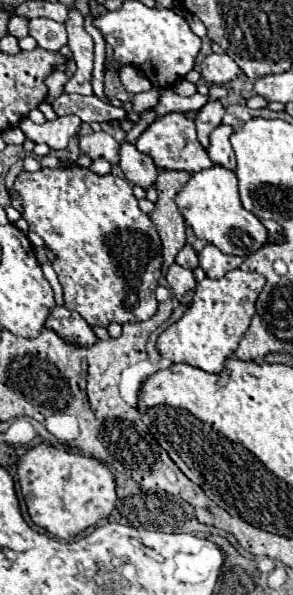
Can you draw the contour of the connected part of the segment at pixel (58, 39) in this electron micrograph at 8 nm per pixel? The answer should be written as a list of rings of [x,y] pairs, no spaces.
[[[31,19],[29,21],[29,35],[37,41],[39,47],[47,51],[59,51],[63,45],[67,45],[67,31],[63,23],[57,23],[53,19]]]

